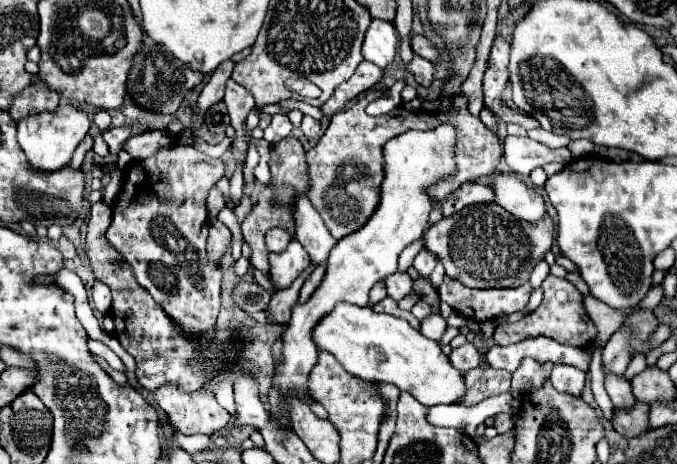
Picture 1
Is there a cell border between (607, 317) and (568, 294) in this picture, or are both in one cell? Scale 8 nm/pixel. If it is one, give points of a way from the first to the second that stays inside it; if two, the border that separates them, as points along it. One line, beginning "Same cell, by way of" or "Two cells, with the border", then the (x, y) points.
Two cells, with the border (583, 296), (584, 307), (597, 329), (597, 335), (592, 341), (591, 346), (586, 348)

